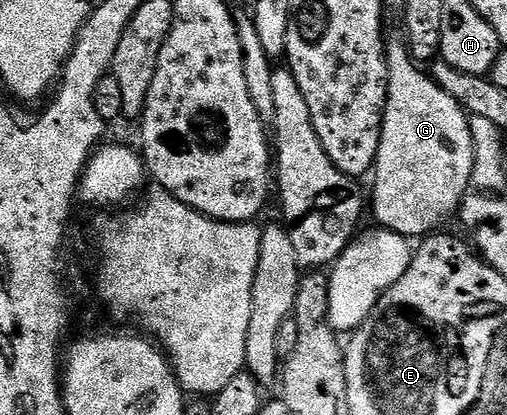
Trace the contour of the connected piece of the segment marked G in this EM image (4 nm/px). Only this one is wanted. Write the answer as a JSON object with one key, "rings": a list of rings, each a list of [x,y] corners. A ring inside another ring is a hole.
{"rings":[[[395,30],[395,33],[388,35],[385,40],[387,50],[387,105],[385,106],[385,114],[383,115],[383,133],[381,134],[381,142],[379,143],[379,153],[375,159],[373,169],[373,177],[375,176],[375,189],[369,192],[369,212],[375,215],[374,223],[380,228],[387,228],[391,232],[396,232],[408,238],[426,238],[432,234],[438,233],[439,228],[447,219],[454,217],[458,213],[459,205],[463,203],[464,196],[468,195],[469,189],[472,187],[471,175],[473,174],[473,162],[475,161],[475,147],[473,146],[473,134],[471,133],[471,122],[461,105],[453,102],[453,98],[449,98],[449,94],[445,94],[445,90],[441,90],[441,86],[437,86],[437,82],[431,80],[430,75],[420,65],[415,63],[411,57],[411,51],[407,48],[406,39],[402,31]]]}

